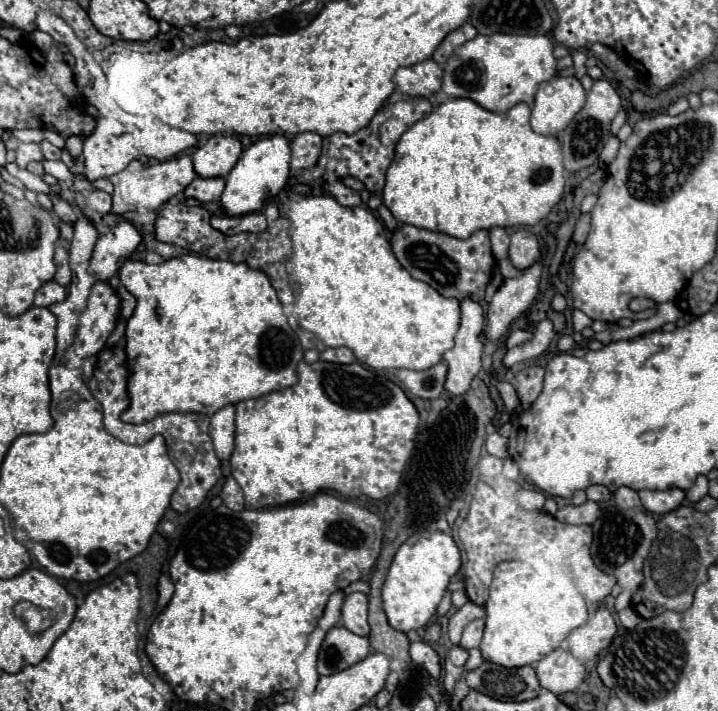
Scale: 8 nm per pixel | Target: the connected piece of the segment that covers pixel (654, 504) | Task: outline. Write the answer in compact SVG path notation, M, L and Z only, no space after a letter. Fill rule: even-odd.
M666 489L666 491L640 491L642 505L654 513L654 515L664 515L680 507L684 501L684 491L682 489Z

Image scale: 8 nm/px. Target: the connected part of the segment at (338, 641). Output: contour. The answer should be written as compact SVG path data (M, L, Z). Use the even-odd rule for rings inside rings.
M332 627L318 655L318 673L332 675L362 661L370 653L370 643L346 627Z

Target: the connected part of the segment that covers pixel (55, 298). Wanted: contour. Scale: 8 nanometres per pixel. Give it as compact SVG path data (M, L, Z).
M48 281L48 283L44 283L44 285L36 291L34 305L50 307L50 305L54 305L54 303L64 301L64 297L66 297L66 289L64 289L62 285L58 285L56 281Z

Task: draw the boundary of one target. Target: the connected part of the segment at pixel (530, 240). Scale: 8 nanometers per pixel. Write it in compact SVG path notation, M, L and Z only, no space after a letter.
M518 229L510 235L510 249L508 249L510 261L516 269L526 269L540 257L540 245L534 233Z

